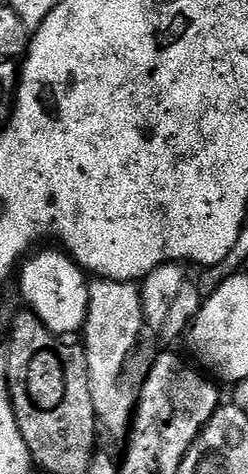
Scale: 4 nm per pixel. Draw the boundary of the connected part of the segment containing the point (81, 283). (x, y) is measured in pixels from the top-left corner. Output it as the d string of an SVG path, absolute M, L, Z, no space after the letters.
M57 248L45 249L38 249L32 256L26 257L19 270L21 294L29 305L26 307L51 333L58 336L80 335L88 320L90 279L68 254Z

